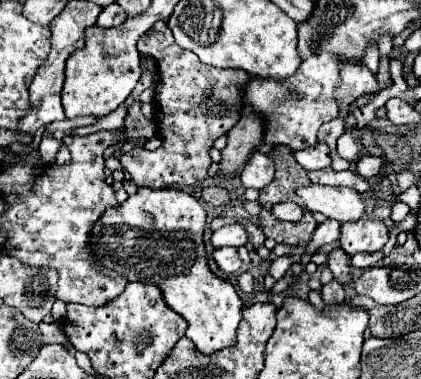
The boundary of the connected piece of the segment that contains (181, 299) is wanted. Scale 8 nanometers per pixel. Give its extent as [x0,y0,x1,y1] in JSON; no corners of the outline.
[88,187,242,355]

